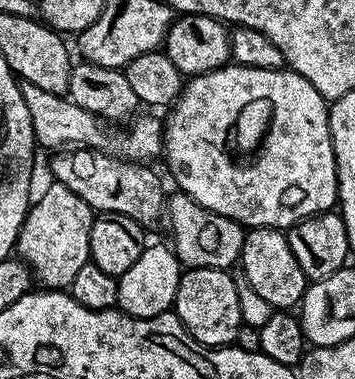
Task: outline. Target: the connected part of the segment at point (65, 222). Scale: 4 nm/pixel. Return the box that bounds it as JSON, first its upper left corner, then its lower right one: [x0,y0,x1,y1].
[17,182,96,289]

